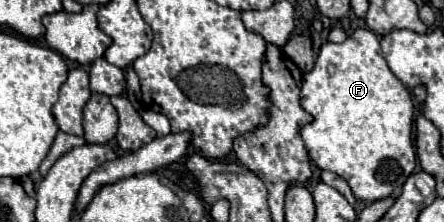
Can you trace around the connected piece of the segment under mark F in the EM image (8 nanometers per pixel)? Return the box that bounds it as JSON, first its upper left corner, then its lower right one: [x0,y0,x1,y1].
[302,28,416,202]

